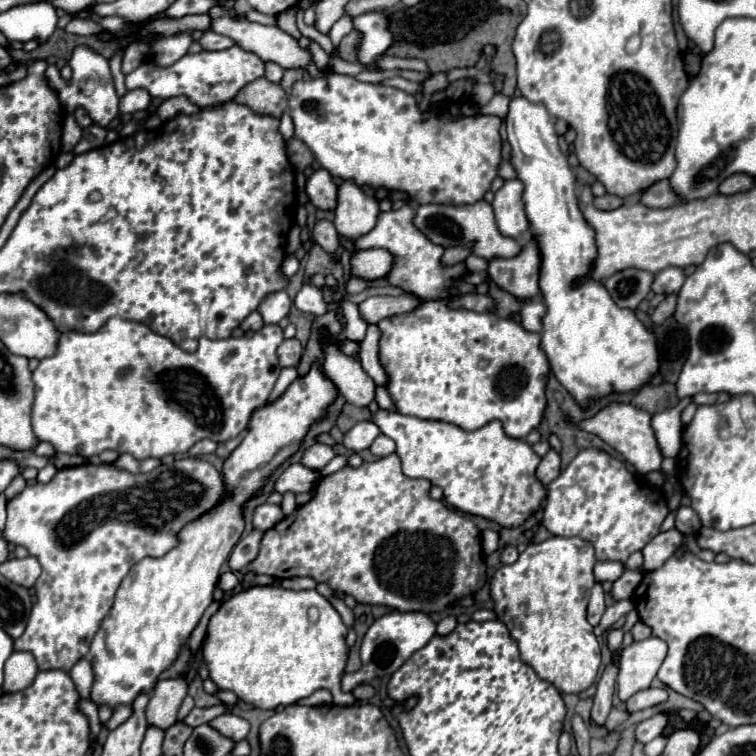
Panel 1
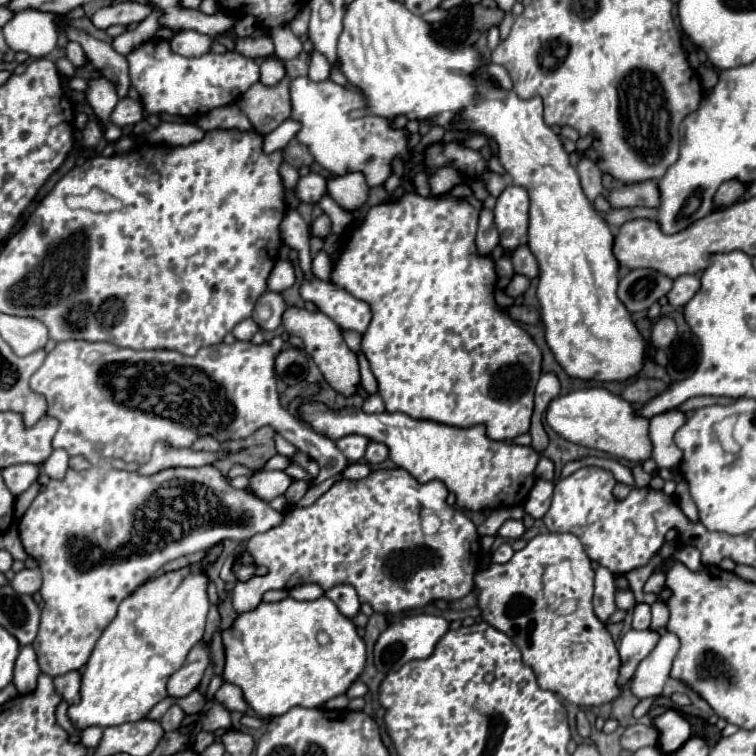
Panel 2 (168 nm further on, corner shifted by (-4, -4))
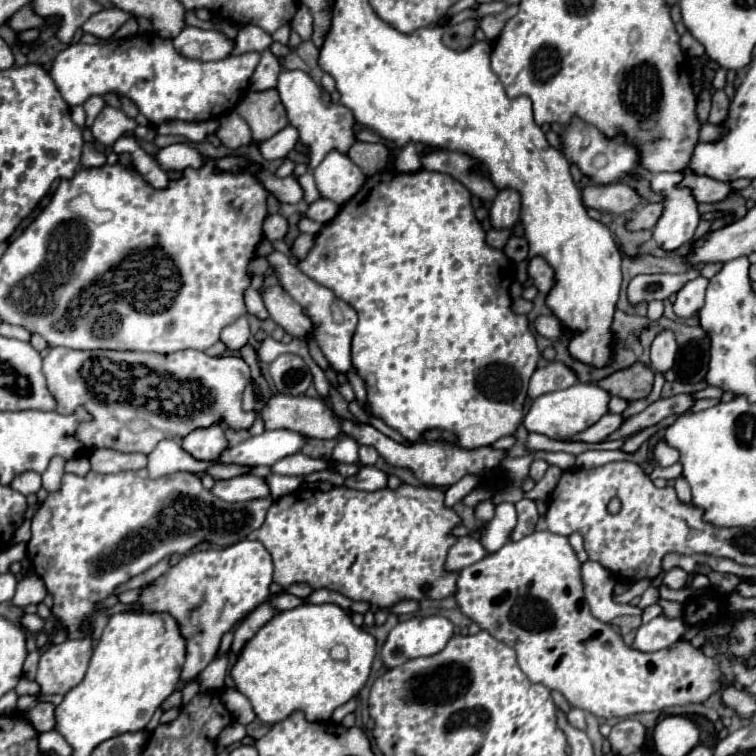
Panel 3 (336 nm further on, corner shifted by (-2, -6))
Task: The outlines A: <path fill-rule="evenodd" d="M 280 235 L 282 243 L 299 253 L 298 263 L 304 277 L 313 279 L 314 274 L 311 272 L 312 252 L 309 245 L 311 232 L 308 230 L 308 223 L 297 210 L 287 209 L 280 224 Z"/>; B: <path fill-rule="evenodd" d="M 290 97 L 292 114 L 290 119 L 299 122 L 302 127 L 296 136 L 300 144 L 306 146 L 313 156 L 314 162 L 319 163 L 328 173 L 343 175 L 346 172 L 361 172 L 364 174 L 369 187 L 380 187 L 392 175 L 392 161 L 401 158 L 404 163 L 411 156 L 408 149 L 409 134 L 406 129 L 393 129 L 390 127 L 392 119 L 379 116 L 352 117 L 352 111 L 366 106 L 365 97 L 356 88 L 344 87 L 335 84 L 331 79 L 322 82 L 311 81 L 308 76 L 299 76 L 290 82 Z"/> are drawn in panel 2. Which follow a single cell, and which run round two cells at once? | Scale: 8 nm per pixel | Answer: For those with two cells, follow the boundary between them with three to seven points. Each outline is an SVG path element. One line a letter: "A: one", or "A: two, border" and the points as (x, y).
A: one
B: one

